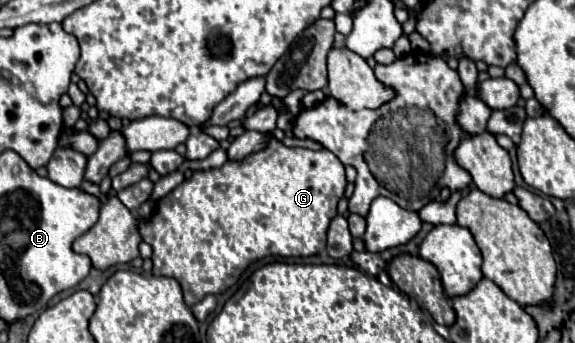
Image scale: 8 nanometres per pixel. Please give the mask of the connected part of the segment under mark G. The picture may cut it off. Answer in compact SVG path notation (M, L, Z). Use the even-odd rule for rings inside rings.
M271 135L263 151L255 151L241 161L227 161L219 169L195 171L189 181L183 181L157 203L153 217L139 225L143 241L153 247L153 275L175 277L183 287L187 307L193 307L205 295L217 295L229 289L253 261L267 255L315 255L325 249L327 229L337 215L337 203L345 193L345 185L343 163L331 151L285 147Z

